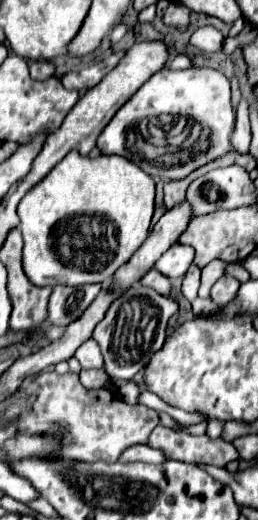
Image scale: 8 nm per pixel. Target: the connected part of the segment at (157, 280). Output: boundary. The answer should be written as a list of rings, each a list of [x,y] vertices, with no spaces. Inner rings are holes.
[[[156,269],[148,271],[148,273],[140,279],[140,285],[154,289],[154,291],[158,291],[160,295],[170,295],[170,291],[172,291],[172,281],[170,281],[168,277],[164,277],[164,275],[162,275],[160,271],[156,271]]]

